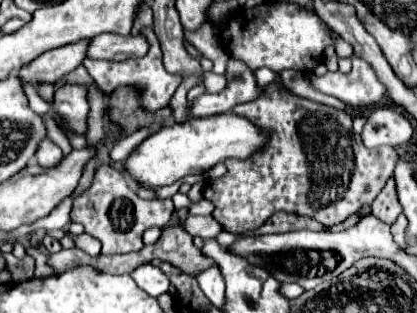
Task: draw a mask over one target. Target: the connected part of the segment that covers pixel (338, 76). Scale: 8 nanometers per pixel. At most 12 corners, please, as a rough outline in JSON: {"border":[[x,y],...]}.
{"border":[[352,57],[352,71],[306,77],[316,91],[354,107],[386,93],[370,63]]}

